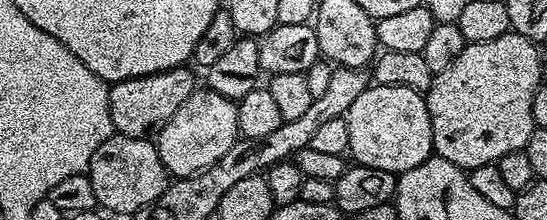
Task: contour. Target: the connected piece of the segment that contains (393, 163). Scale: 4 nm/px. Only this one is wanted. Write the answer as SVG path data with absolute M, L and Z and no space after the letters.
M369 84L368 89L354 99L346 120L350 127L348 153L357 165L399 175L418 167L418 163L426 163L426 159L433 156L427 100L425 94L410 87Z

